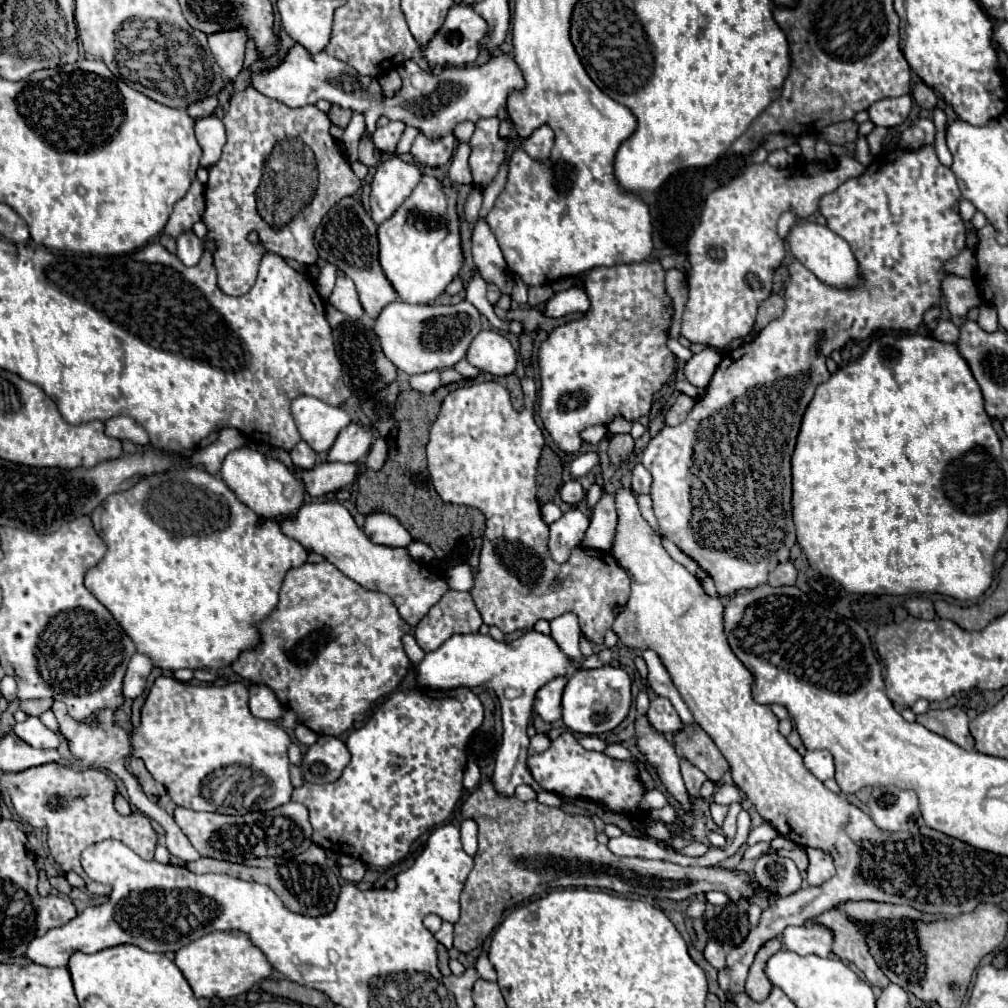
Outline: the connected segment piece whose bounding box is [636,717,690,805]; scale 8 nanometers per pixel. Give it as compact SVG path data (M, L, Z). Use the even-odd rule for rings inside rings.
M638 717L636 719L636 733L638 733L638 747L642 751L642 755L646 757L646 761L650 763L650 767L654 767L660 773L660 781L664 783L666 791L680 803L680 805L688 805L688 793L680 775L680 759L672 747L672 743L668 743L664 739L664 735L660 735L658 731L652 729L652 725L648 723L646 717Z

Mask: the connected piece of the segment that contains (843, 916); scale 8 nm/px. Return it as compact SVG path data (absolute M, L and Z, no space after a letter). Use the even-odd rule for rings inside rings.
M846 901L842 905L836 905L834 909L812 917L810 921L804 923L804 927L812 927L812 925L824 925L832 931L834 935L834 945L832 945L832 953L842 959L842 961L850 961L854 963L868 979L870 985L876 985L880 989L884 989L890 981L888 977L878 969L874 957L870 955L870 945L866 945L866 925L878 923L878 921L890 921L890 919L898 919L898 917L906 917L906 919L916 919L916 921L938 921L938 919L948 919L946 915L930 915L930 913L922 913L910 905L886 905L886 903L876 903L876 901Z

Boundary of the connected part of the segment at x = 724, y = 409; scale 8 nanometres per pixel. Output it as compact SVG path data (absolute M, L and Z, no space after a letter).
M934 143L930 145L922 145L920 149L892 149L892 151L884 151L878 157L872 159L872 163L866 167L866 171L860 177L854 177L850 181L844 181L836 191L826 193L820 197L818 209L820 213L826 217L830 229L834 229L834 233L838 233L842 239L846 239L850 243L850 249L860 265L860 271L864 275L864 285L856 287L856 289L848 289L848 291L840 291L836 293L834 287L824 285L822 281L818 281L802 263L794 261L788 269L790 269L790 285L784 291L784 301L786 301L786 311L782 317L770 321L756 339L752 339L750 343L740 345L738 349L730 351L730 355L722 357L722 363L718 365L706 393L700 397L700 401L696 401L694 409L688 413L686 421L676 425L676 427L664 427L646 447L644 457L642 457L642 465L652 473L652 503L654 503L654 515L658 519L660 525L660 533L662 537L674 541L688 557L692 557L716 583L716 591L720 597L732 597L736 591L740 589L756 589L758 585L764 585L768 579L768 573L782 561L790 559L790 549L796 543L796 529L792 523L792 473L790 473L790 459L796 447L796 439L800 433L800 425L802 425L802 417L806 413L808 403L814 397L814 391L818 387L818 383L824 383L830 377L830 371L824 371L824 363L822 363L822 355L824 353L832 353L836 349L842 349L844 345L848 345L852 341L852 337L860 337L860 341L868 339L874 331L878 329L902 329L902 331L918 331L922 327L922 317L924 313L932 307L932 305L940 305L942 301L942 279L948 275L944 271L944 263L950 261L952 257L960 255L966 247L966 229L964 229L964 221L958 215L958 211L954 209L954 205L958 205L960 201L960 189L956 183L956 177L952 173L950 167L942 165L936 157L936 147Z

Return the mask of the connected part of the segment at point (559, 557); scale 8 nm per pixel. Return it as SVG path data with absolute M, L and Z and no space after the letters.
M572 507L556 523L550 525L548 549L550 549L550 555L556 563L568 561L570 551L584 541L588 525L590 525L590 519L582 511L578 511L576 507Z

